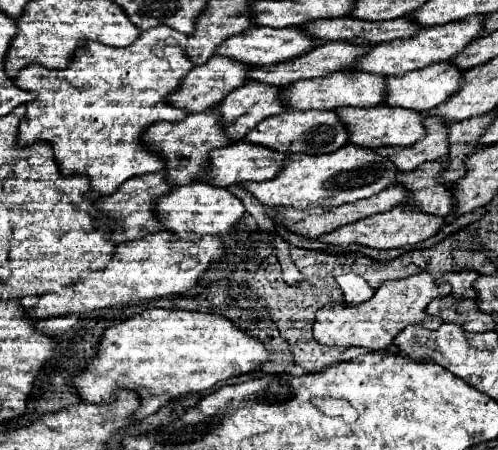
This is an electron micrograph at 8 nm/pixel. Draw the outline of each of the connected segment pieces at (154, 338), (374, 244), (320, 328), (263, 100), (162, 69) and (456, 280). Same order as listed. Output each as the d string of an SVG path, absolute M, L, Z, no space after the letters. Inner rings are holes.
M154 308L136 314L102 336L96 358L74 378L80 396L92 404L108 404L114 390L128 388L140 394L142 406L134 414L142 420L168 402L190 392L206 392L232 376L250 374L270 360L270 350L258 338L240 330L232 320L210 312Z
M400 204L398 208L390 210L390 212L382 212L382 214L374 214L370 218L364 218L362 222L352 222L346 226L340 226L338 230L320 236L322 242L328 244L362 244L362 246L370 246L370 248L400 248L400 246L408 246L408 244L416 244L420 240L426 240L430 236L434 236L442 226L446 224L446 218L438 218L434 214L426 214L422 210L418 210L418 206L410 206L410 204Z
M422 270L408 278L388 280L380 288L376 288L374 296L362 304L350 306L344 302L330 302L316 312L314 320L314 338L328 346L362 346L370 350L396 350L394 338L398 332L408 324L420 324L424 328L436 330L440 328L442 320L438 316L426 314L426 306L440 296L448 296L448 284L436 284L430 272Z
M246 82L246 86L232 90L222 100L222 106L214 106L214 110L222 110L222 118L230 122L230 134L238 134L240 140L260 120L286 112L286 104L280 98L282 90L264 82Z
M156 26L140 34L140 38L126 48L110 48L100 42L88 42L78 48L74 62L66 70L46 70L44 66L26 66L14 80L26 90L34 90L38 98L26 106L26 114L20 120L18 142L32 144L46 140L54 144L54 158L60 164L62 174L84 174L92 180L92 194L114 194L128 178L138 174L160 172L166 168L166 158L150 150L142 140L148 126L160 120L182 120L186 110L170 106L168 98L180 90L182 80L194 68L194 62L186 56L186 34L172 30L170 26Z
M460 270L460 272L446 272L442 276L442 282L450 282L452 286L452 294L454 296L462 296L462 298L476 298L478 292L474 290L474 280L480 278L482 274L476 272L476 270Z

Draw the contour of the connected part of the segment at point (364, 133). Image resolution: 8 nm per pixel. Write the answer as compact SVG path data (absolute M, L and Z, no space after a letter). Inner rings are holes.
M372 106L372 108L342 108L336 110L342 122L348 126L348 142L368 148L382 146L412 146L414 142L426 136L426 128L422 124L424 116L408 110L408 108L392 108L392 106Z

